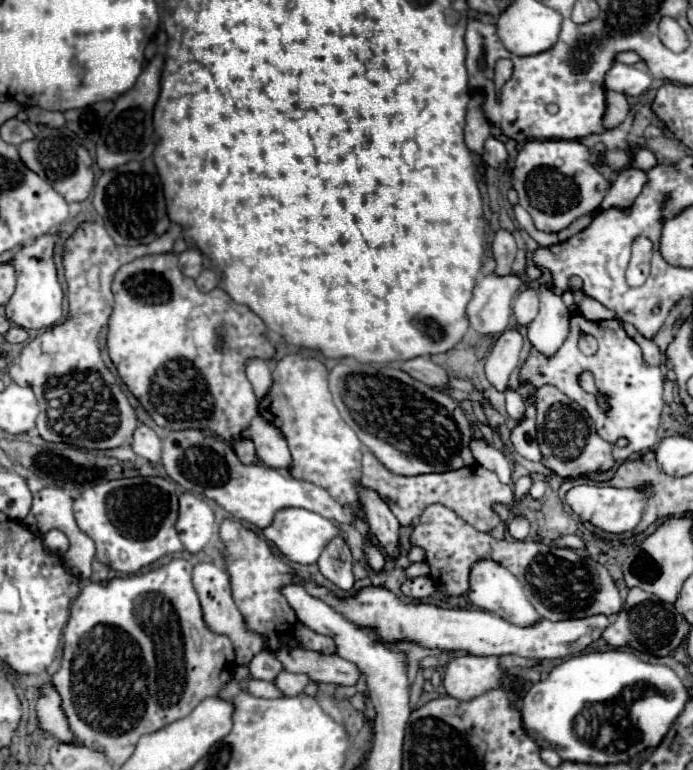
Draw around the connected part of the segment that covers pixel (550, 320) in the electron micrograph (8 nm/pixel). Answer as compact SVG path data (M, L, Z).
M539 286L539 314L537 318L529 324L529 342L537 350L541 350L547 356L553 356L567 338L569 332L569 316L571 310L565 306L563 298L555 294L553 288L549 286Z

